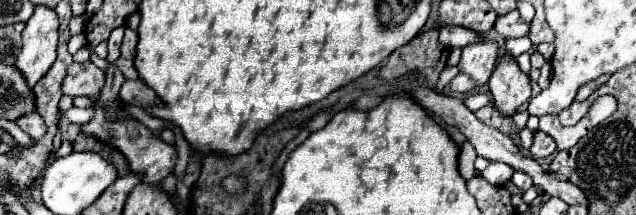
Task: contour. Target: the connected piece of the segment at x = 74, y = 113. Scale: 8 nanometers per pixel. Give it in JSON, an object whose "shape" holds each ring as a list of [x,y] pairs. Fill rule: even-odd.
{"shape":[[[69,109],[69,111],[65,111],[63,113],[71,123],[77,123],[77,125],[81,125],[81,123],[87,123],[91,117],[93,117],[93,109],[85,109],[83,113],[79,113],[79,109]]]}

